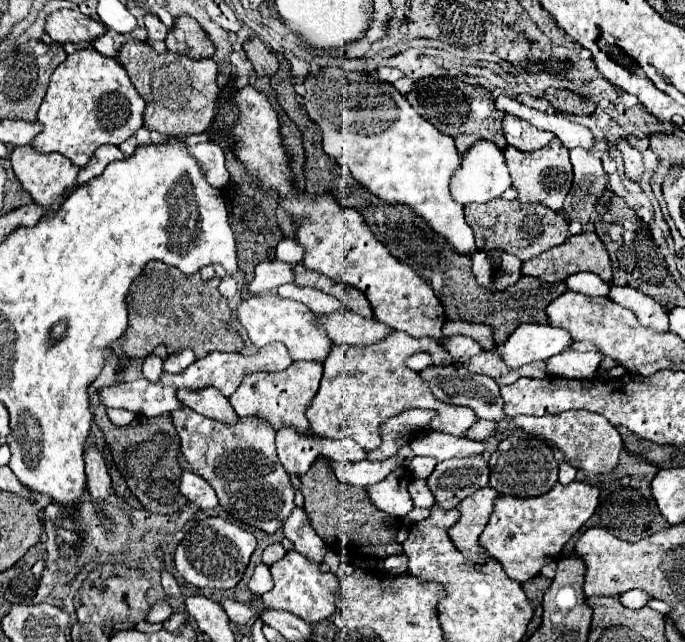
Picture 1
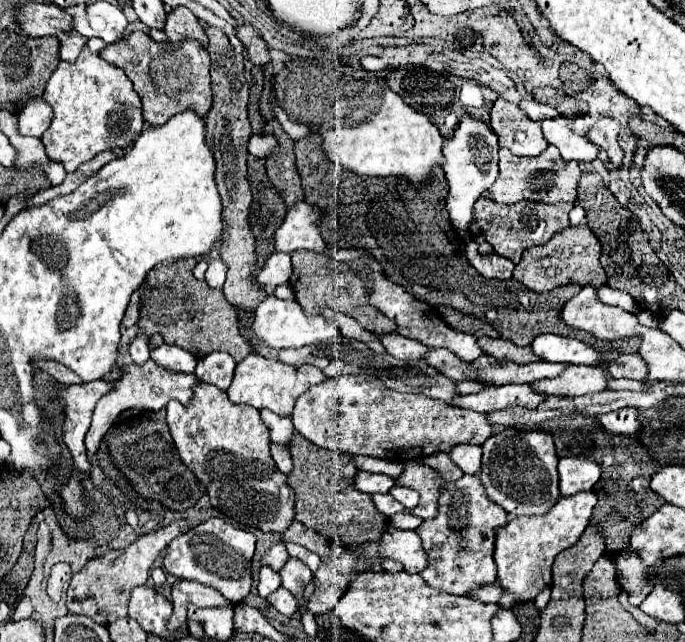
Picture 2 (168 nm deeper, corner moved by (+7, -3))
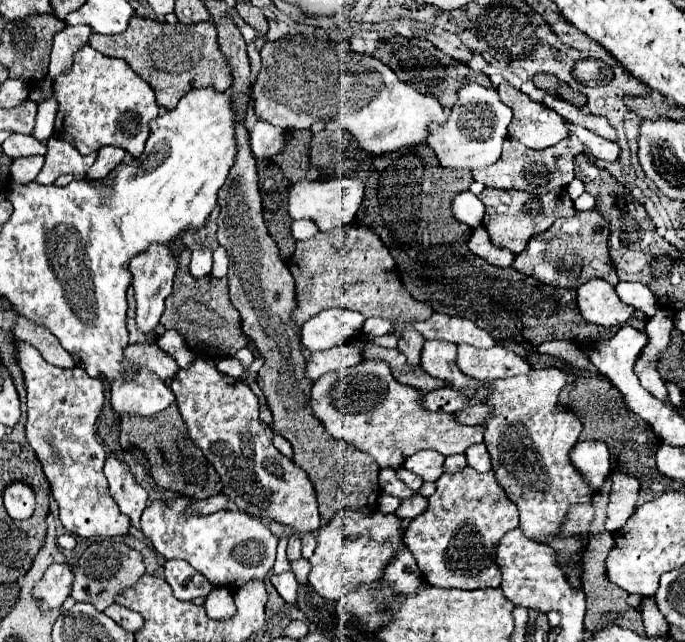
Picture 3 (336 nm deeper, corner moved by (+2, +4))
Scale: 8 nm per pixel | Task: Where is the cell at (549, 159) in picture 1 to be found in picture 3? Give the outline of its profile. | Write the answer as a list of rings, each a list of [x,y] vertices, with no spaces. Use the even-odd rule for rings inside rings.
[[[570,136],[562,142],[558,142],[556,146],[550,146],[544,150],[532,150],[514,138],[506,138],[500,160],[484,170],[474,170],[472,176],[476,182],[482,182],[490,188],[524,190],[530,194],[546,194],[554,188],[564,188],[574,180],[574,158],[582,152],[584,152],[584,144],[576,136]]]

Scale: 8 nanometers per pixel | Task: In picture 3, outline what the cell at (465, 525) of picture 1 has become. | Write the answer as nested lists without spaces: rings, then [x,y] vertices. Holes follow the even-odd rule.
[[[466,466],[462,472],[442,474],[436,492],[428,498],[428,508],[410,522],[404,544],[432,586],[458,590],[498,588],[502,574],[494,560],[496,548],[500,538],[514,528],[518,528],[518,508],[500,488],[494,472],[480,474]]]

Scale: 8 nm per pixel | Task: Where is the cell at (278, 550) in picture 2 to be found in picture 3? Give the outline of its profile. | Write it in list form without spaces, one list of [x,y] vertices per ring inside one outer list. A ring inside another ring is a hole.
[[[294,534],[290,536],[290,542],[288,542],[288,558],[290,560],[298,560],[302,554],[300,554],[300,548],[302,548],[302,536],[300,534]]]

